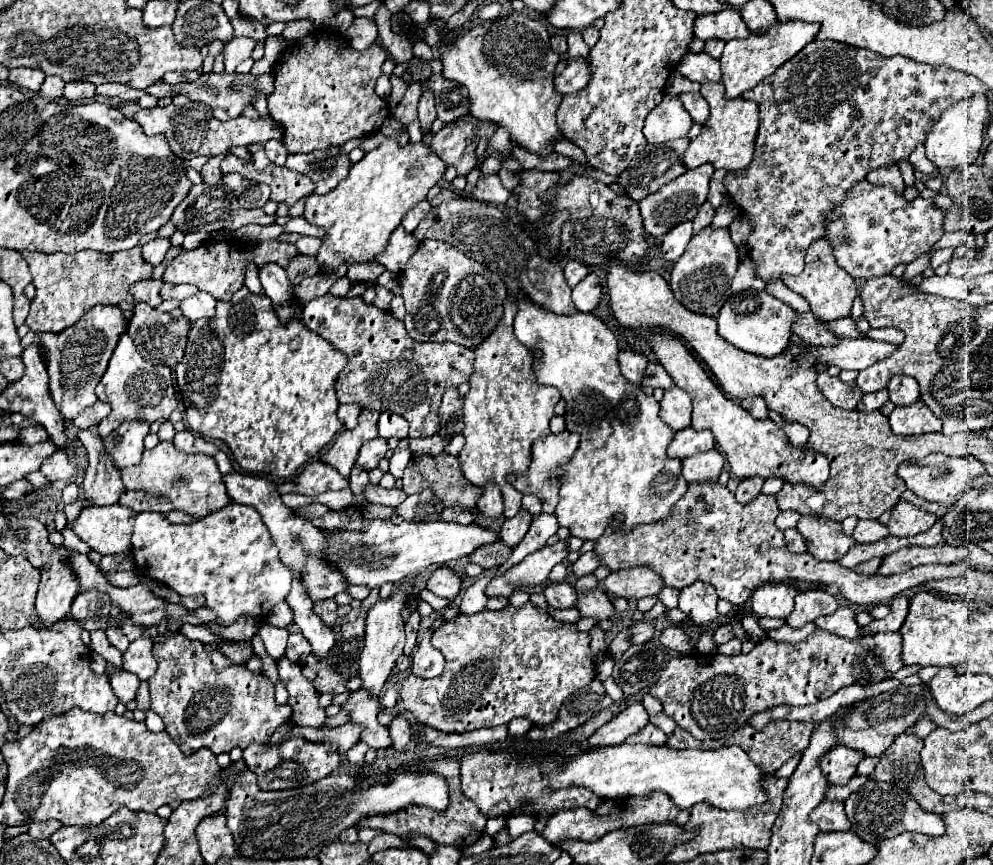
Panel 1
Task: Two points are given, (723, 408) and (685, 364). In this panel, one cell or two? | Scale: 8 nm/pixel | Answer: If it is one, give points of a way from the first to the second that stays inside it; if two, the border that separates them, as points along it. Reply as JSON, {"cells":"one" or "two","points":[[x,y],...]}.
{"cells":"one","points":[[705,389]]}

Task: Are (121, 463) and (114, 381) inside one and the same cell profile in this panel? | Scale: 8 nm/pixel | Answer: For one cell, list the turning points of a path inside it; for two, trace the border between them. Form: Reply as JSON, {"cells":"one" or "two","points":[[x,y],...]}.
{"cells":"two","points":[[102,438],[107,437],[110,433],[112,433],[112,431],[114,431],[114,429],[117,429],[124,421],[147,421],[150,424]]}

